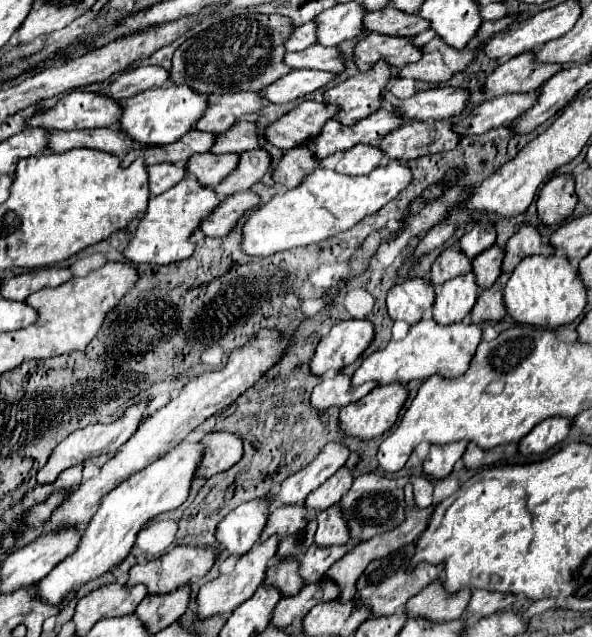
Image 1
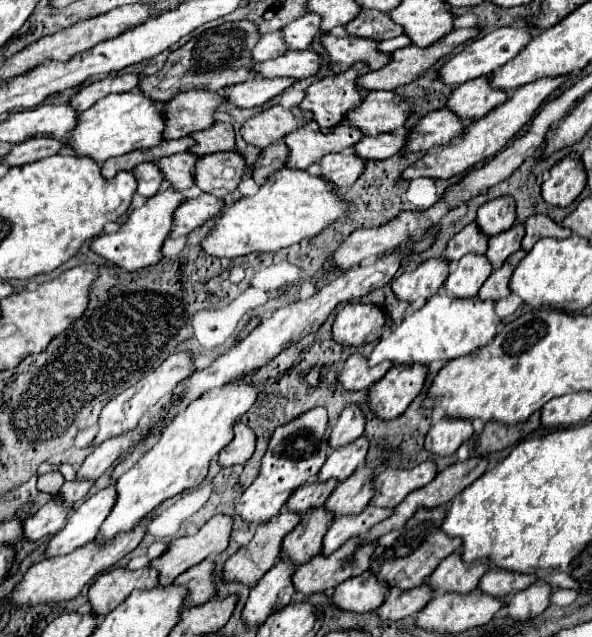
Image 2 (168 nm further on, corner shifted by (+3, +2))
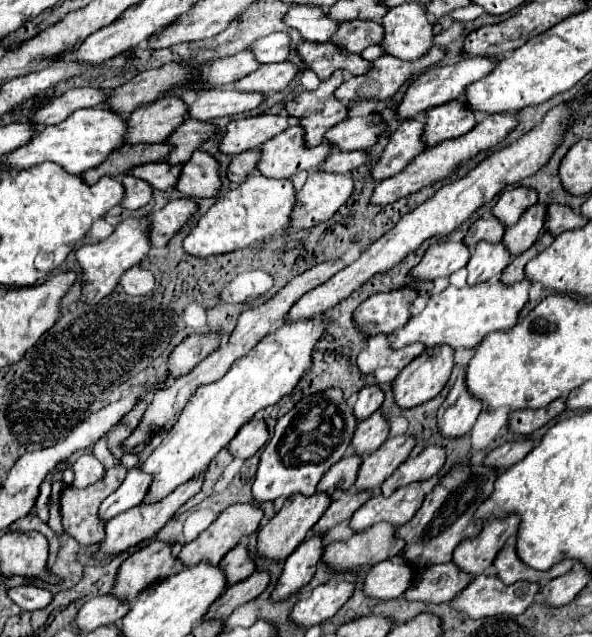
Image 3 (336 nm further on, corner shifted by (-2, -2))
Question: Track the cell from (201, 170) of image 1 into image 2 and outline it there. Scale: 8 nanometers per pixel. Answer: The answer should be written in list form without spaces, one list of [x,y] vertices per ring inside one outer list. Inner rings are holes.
[[[181,152],[181,154],[167,156],[165,160],[159,160],[157,164],[173,188],[187,190],[187,188],[195,186],[195,164],[197,164],[197,160],[199,160],[197,154]]]

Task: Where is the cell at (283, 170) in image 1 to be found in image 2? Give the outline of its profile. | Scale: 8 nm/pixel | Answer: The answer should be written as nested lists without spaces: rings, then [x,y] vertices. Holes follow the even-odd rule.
[[[285,142],[281,144],[271,144],[269,148],[265,148],[253,168],[253,178],[257,184],[263,184],[271,174],[275,174],[277,170],[285,168],[289,158],[289,148],[285,146]]]

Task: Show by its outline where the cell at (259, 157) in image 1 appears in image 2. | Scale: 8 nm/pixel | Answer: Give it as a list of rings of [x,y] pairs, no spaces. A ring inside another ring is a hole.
[[[237,150],[201,156],[195,168],[195,184],[201,190],[233,192],[237,190],[245,170],[245,156]]]

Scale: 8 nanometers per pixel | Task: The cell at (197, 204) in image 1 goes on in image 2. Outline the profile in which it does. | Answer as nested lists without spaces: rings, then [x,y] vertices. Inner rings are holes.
[[[169,186],[167,190],[147,198],[147,202],[141,208],[135,208],[119,232],[103,234],[103,236],[95,238],[91,242],[91,250],[127,272],[135,272],[135,270],[161,262],[163,260],[163,242],[169,238],[169,234],[173,230],[173,216],[175,216],[175,210],[183,204],[183,200],[185,200],[185,196],[179,190]]]

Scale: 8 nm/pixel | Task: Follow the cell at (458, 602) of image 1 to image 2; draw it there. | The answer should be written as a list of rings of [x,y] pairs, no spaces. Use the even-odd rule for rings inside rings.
[[[457,552],[443,560],[437,570],[427,578],[427,586],[437,592],[453,592],[453,594],[469,594],[477,588],[481,576],[487,572],[485,564],[461,564],[457,560]]]

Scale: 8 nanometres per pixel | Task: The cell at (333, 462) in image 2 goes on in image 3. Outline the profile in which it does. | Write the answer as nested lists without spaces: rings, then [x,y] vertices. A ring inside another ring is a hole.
[[[376,410],[374,416],[368,416],[366,420],[362,420],[354,432],[354,440],[350,446],[352,454],[360,454],[366,456],[370,452],[374,452],[376,448],[380,448],[380,444],[388,438],[388,420],[384,418],[382,410]]]

